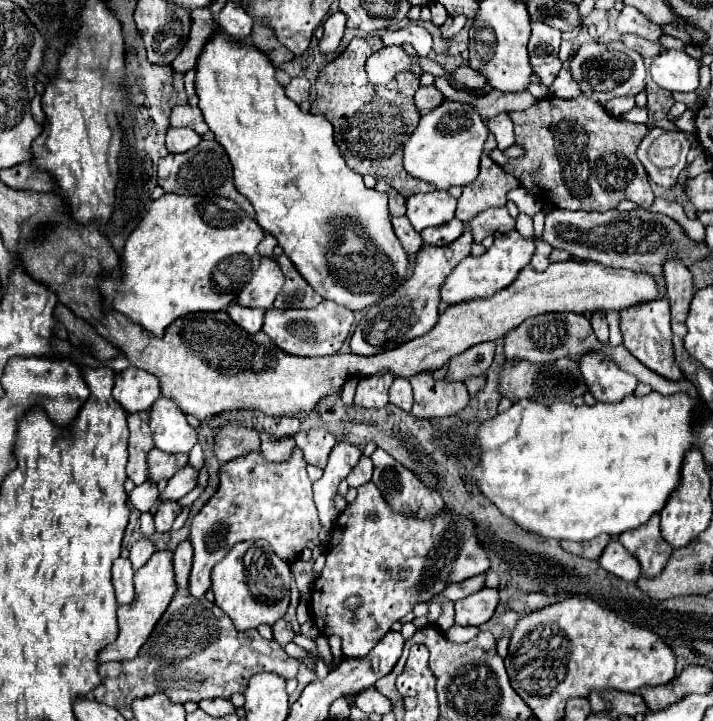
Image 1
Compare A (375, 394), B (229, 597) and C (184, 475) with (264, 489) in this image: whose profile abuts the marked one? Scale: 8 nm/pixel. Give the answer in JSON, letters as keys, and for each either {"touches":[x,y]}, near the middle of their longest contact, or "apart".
{"A":"apart","B":{"touches":[242,541]},"C":"apart"}

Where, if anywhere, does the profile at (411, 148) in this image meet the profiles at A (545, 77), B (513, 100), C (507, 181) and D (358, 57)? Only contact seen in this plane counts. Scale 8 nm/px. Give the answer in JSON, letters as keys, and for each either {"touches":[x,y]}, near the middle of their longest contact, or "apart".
{"A":"apart","B":{"touches":[475,111]},"C":{"touches":[478,172]},"D":{"touches":[402,159]}}

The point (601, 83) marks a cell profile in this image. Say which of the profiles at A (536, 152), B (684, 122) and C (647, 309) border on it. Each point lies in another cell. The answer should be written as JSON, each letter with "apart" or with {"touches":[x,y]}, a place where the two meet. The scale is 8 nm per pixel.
{"A":{"touches":[592,100]},"B":"apart","C":"apart"}

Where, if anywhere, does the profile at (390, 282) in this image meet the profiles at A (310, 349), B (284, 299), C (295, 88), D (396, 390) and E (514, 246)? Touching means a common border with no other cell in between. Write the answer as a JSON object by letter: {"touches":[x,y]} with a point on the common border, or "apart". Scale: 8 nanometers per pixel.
{"A":{"touches":[340,304]},"B":{"touches":[303,277]},"C":{"touches":[289,97]},"D":"apart","E":"apart"}

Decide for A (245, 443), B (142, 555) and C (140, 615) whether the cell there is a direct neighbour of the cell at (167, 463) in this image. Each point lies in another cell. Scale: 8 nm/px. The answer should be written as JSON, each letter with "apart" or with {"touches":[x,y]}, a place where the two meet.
{"A":"apart","B":"apart","C":"apart"}

